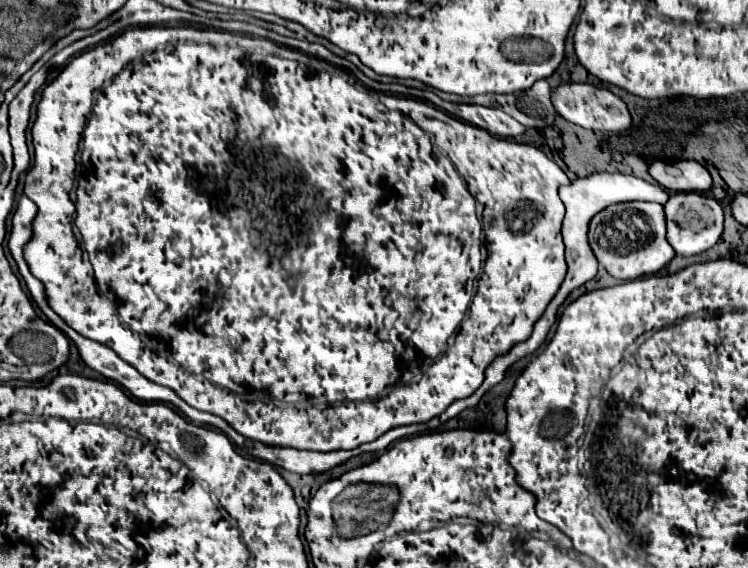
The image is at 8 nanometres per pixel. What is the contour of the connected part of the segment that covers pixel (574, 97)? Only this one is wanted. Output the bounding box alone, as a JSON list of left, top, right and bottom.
[552,83,632,133]

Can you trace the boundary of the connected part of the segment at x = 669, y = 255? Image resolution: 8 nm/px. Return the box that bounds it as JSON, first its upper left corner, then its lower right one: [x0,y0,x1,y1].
[590,203,676,279]

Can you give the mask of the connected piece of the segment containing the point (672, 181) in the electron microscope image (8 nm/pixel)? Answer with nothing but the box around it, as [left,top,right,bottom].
[650,161,712,191]

